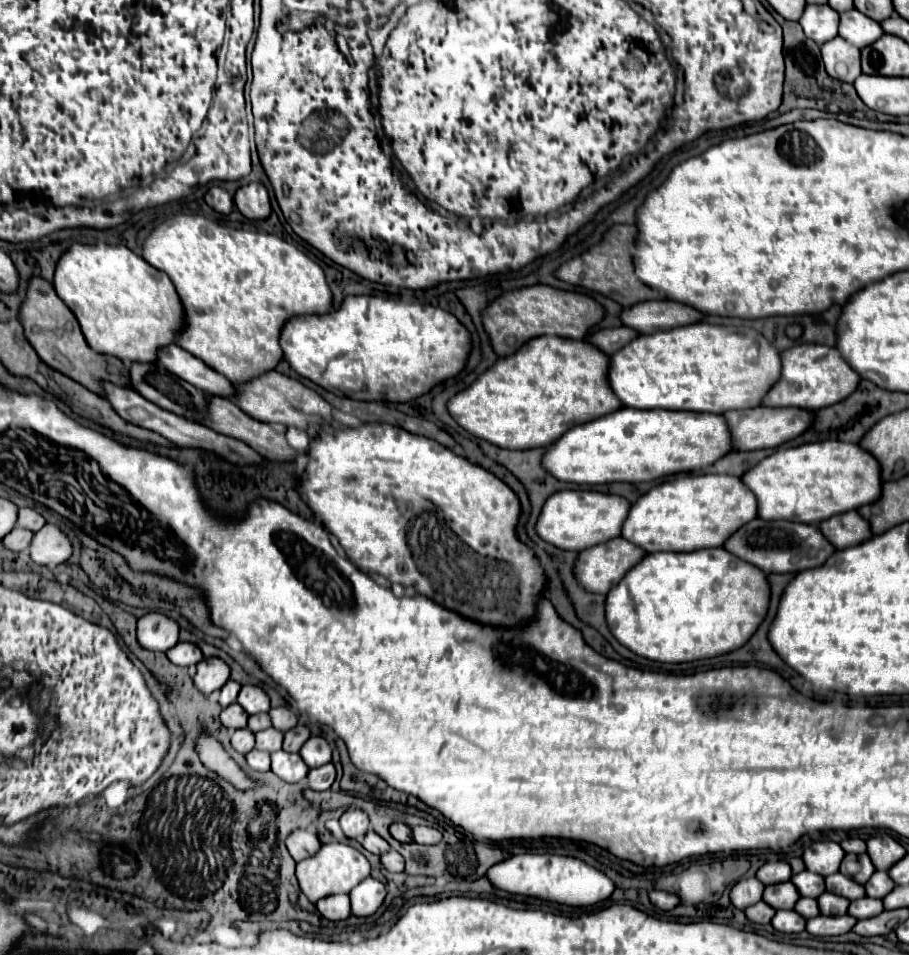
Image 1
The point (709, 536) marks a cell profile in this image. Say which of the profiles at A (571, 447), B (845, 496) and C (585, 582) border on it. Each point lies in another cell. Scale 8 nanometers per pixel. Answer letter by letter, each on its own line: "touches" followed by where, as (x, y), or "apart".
A: touches (679, 474)
B: touches (751, 494)
C: touches (632, 543)

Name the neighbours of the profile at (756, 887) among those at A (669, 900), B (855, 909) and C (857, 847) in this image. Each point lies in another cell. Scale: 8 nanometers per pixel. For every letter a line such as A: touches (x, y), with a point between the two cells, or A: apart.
A: apart
B: apart
C: apart

